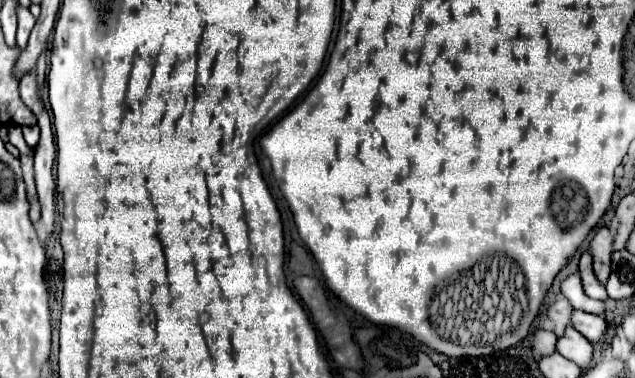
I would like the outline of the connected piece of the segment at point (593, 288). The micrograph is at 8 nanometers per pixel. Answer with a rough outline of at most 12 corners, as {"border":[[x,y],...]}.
{"border":[[592,254],[580,258],[584,292],[596,300],[608,300],[604,284],[592,270]]}

